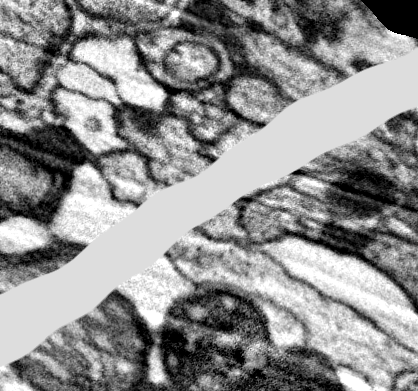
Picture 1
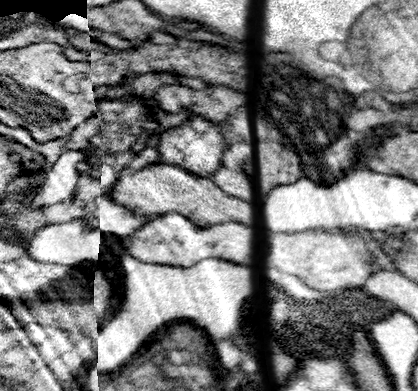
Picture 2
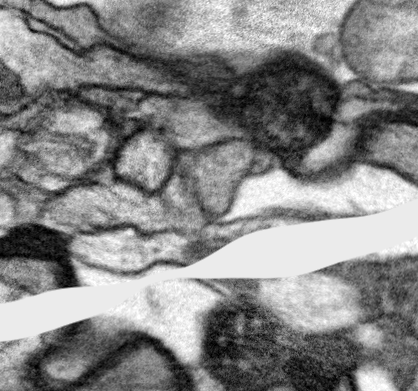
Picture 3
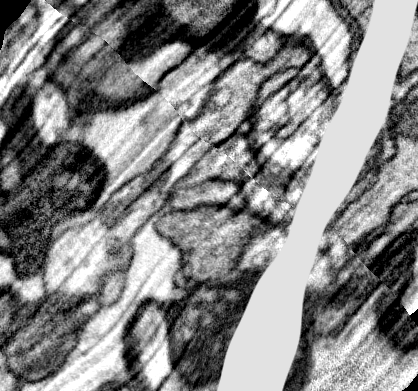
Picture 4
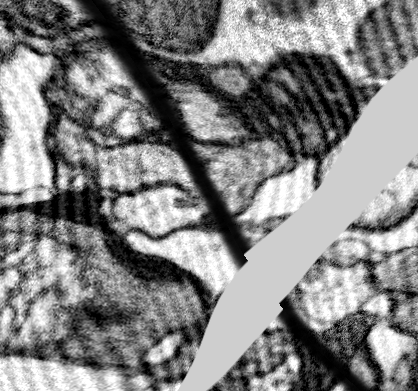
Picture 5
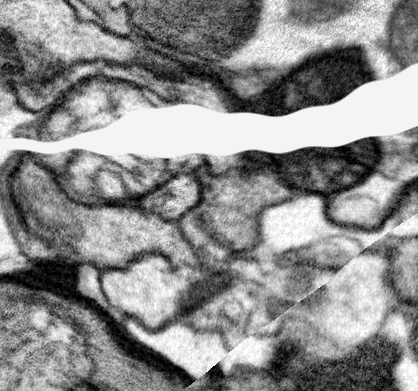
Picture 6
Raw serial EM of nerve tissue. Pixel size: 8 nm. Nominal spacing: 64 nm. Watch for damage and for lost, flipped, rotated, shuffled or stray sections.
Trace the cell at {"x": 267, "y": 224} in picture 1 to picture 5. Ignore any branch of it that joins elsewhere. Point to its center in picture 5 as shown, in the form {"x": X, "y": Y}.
{"x": 230, "y": 175}

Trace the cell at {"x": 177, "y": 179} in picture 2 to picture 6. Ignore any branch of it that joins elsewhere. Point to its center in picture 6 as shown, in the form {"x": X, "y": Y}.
{"x": 109, "y": 238}

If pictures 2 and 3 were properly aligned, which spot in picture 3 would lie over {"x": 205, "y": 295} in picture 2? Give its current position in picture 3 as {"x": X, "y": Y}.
{"x": 162, "y": 312}

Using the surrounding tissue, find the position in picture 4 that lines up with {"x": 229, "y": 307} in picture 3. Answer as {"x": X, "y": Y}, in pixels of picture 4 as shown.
{"x": 104, "y": 190}

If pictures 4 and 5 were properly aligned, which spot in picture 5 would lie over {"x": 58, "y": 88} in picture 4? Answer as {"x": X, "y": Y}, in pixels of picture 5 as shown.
{"x": 256, "y": 383}

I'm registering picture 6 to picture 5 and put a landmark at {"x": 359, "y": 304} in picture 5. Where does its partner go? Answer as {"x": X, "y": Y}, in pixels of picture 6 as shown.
{"x": 386, "y": 320}

